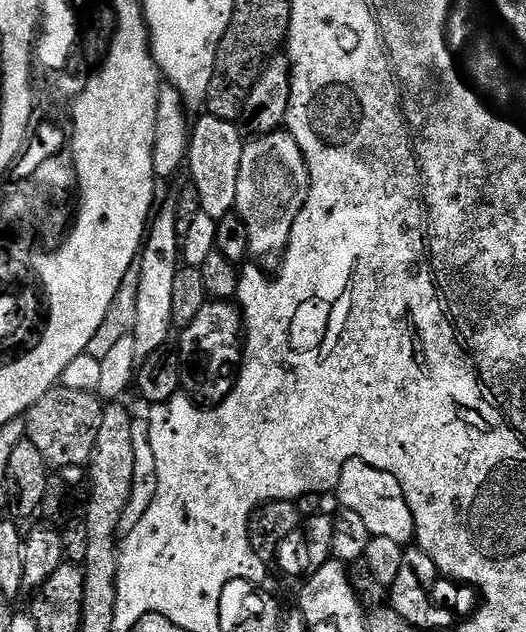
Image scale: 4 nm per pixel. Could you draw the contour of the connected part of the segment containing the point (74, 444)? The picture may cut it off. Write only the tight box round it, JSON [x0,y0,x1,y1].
[26,385,104,470]

